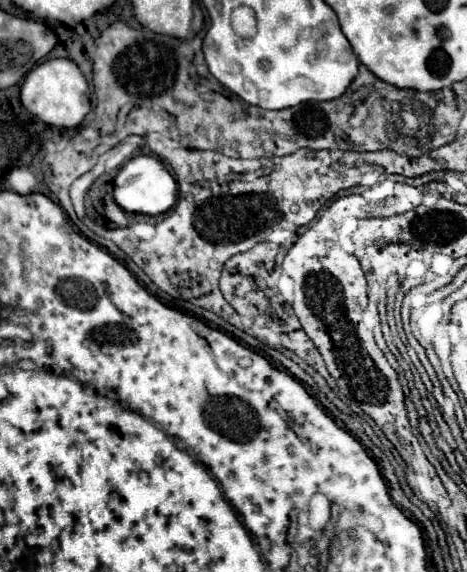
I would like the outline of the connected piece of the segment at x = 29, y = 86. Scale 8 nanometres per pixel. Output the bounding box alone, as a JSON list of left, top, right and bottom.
[21,60,91,128]

